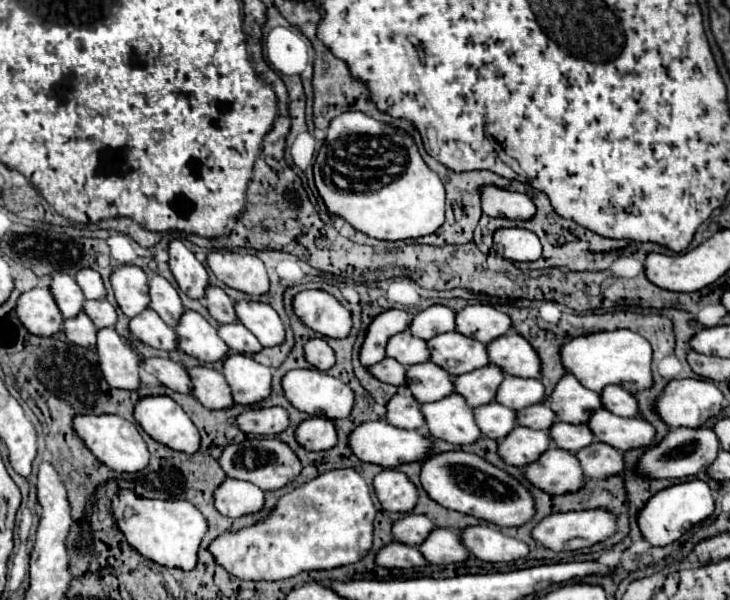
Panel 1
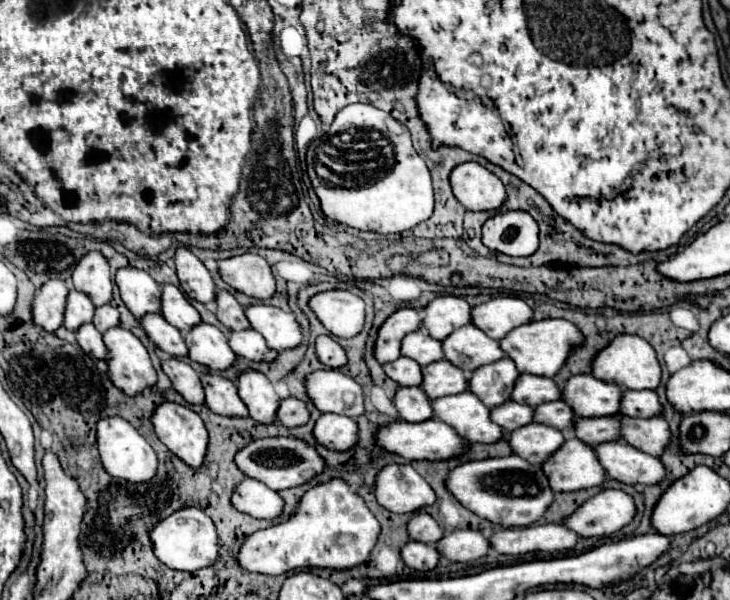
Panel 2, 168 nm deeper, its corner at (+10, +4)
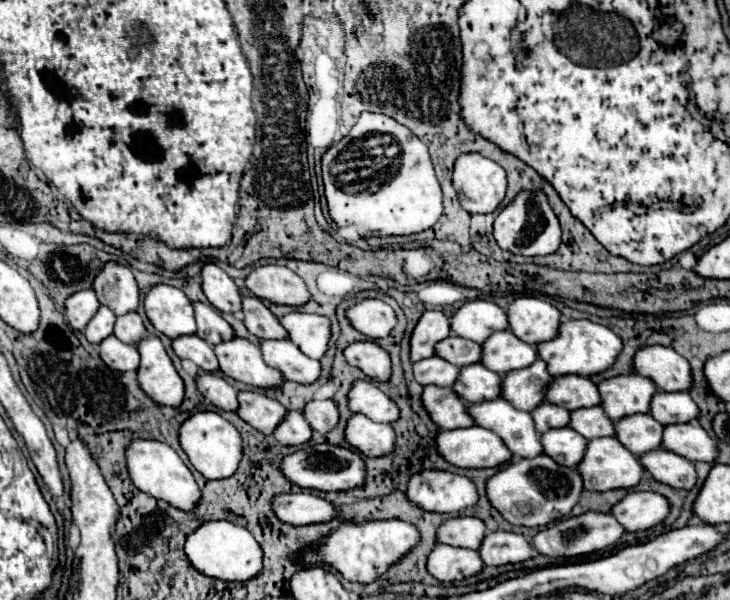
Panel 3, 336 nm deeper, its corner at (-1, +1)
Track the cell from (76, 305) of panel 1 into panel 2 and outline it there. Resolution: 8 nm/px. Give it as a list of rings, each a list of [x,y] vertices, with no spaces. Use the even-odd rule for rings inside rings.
[[[71,287],[65,305],[65,327],[69,331],[75,331],[79,325],[89,323],[93,319],[93,311],[95,305],[91,303],[91,299],[85,297],[85,293],[79,293],[77,289]]]

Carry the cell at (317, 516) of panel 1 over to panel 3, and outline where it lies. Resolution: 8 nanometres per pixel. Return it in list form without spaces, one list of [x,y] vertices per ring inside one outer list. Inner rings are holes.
[[[374,520],[366,522],[366,526],[350,522],[334,530],[326,540],[320,540],[318,550],[306,550],[302,554],[302,562],[306,564],[326,562],[334,566],[348,582],[370,584],[384,572],[388,572],[388,568],[396,564],[400,558],[404,558],[418,542],[420,542],[420,530],[414,524],[402,520]]]

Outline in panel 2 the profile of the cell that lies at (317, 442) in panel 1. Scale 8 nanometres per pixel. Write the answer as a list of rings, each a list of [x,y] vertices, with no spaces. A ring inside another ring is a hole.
[[[323,413],[313,427],[313,437],[319,445],[335,451],[347,451],[357,441],[357,423],[345,415]]]

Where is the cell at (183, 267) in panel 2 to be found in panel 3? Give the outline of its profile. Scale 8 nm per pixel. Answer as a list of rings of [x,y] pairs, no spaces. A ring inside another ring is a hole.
[[[206,264],[202,268],[202,290],[208,302],[220,312],[240,312],[242,310],[242,296],[234,280],[216,264]]]

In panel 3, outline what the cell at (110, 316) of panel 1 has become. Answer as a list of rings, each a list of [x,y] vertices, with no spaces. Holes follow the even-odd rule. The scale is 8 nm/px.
[[[128,312],[124,316],[118,316],[116,326],[114,326],[114,336],[130,346],[138,344],[146,336],[146,328],[144,328],[142,318],[136,312]]]

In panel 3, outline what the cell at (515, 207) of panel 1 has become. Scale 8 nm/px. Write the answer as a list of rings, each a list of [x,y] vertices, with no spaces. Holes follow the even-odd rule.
[[[478,152],[460,154],[454,162],[452,186],[460,194],[460,204],[466,212],[488,214],[498,208],[506,194],[506,172]]]

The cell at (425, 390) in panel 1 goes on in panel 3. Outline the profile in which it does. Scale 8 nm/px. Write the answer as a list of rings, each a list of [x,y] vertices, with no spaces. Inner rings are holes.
[[[480,362],[464,366],[454,384],[454,392],[470,404],[494,400],[502,392],[502,374],[484,368]]]

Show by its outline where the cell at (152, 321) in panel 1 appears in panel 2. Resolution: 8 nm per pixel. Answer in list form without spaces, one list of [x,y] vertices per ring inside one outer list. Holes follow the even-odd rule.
[[[147,313],[145,317],[139,319],[141,327],[145,329],[147,337],[165,353],[169,353],[171,357],[185,357],[187,355],[187,347],[185,341],[181,337],[181,331],[175,329],[173,325],[169,325],[159,313]]]

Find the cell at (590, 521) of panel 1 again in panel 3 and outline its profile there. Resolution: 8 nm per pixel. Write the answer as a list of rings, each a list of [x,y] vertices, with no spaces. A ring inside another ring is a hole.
[[[632,492],[612,508],[612,514],[628,532],[638,532],[660,524],[670,514],[670,508],[670,500],[662,494]]]

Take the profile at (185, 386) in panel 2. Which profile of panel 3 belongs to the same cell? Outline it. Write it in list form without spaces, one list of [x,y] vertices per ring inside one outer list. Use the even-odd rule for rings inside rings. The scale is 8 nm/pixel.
[[[202,374],[196,378],[200,392],[220,410],[236,412],[238,408],[238,390],[232,388],[224,378],[218,378],[216,374]]]

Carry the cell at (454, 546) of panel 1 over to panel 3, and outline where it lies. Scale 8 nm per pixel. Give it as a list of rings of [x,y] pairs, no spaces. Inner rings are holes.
[[[488,532],[482,546],[480,556],[486,566],[502,566],[502,564],[516,564],[532,558],[532,544],[514,532]]]

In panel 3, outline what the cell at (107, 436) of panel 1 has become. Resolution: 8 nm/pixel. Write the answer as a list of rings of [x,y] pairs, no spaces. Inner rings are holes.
[[[134,440],[126,450],[128,460],[128,472],[134,482],[134,486],[156,500],[164,500],[172,504],[174,508],[180,508],[182,512],[190,512],[198,506],[202,494],[200,488],[190,472],[190,468],[182,462],[182,458],[172,450],[168,444],[156,442],[156,440]]]

